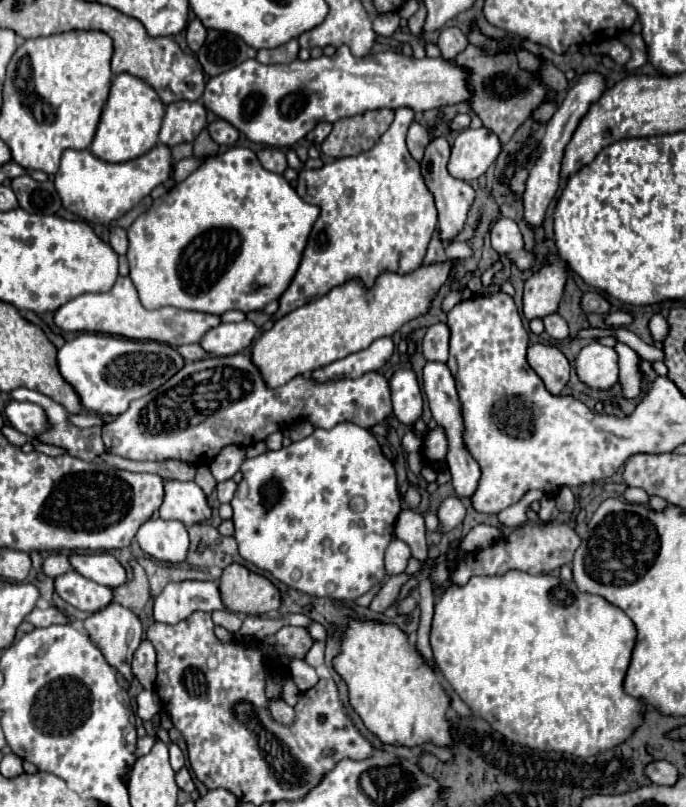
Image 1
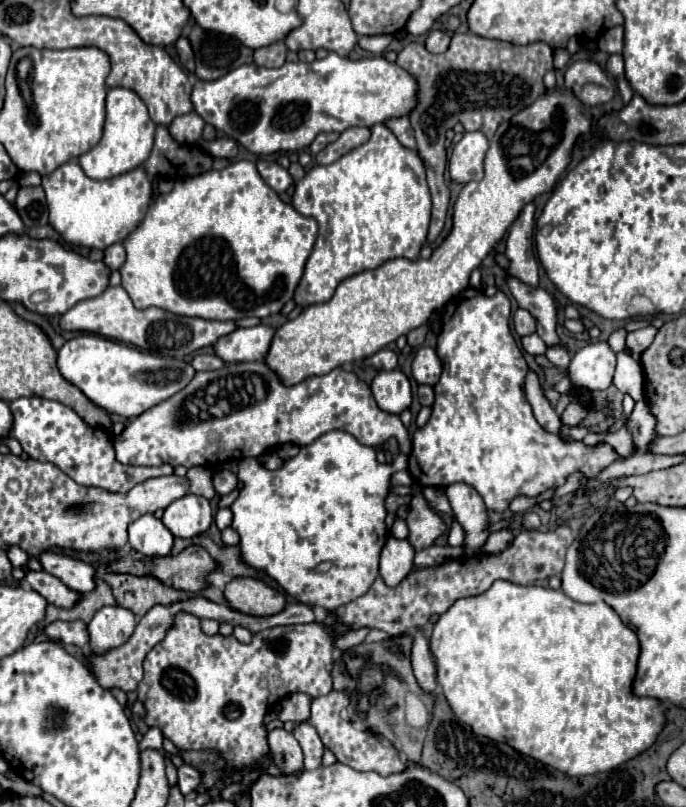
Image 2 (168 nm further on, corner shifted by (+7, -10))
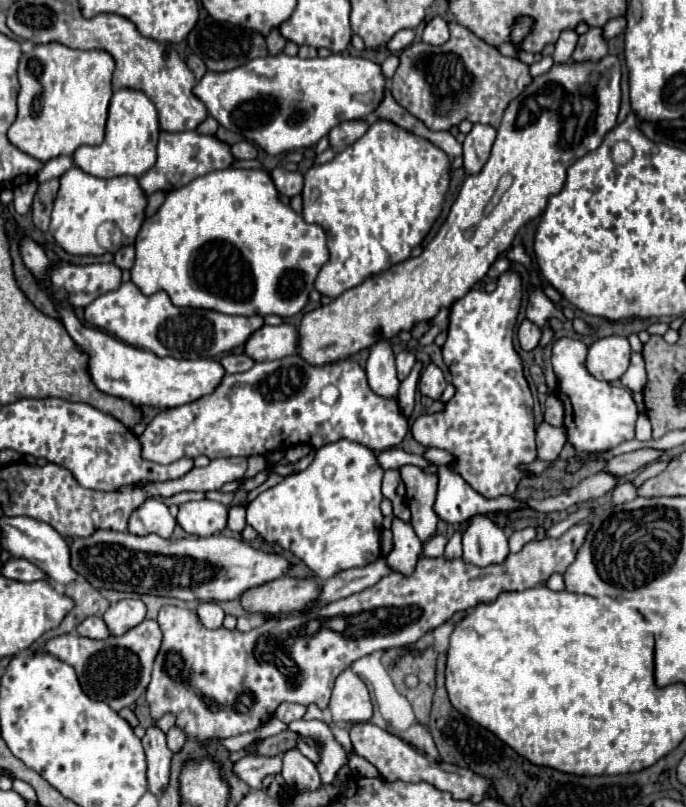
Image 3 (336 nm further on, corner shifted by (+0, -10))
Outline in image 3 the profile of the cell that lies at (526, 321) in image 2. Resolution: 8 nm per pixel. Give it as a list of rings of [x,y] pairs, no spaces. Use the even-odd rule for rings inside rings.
[[[525,319],[521,323],[521,327],[519,327],[517,339],[519,339],[519,347],[523,351],[533,351],[539,345],[541,331],[539,331],[539,327],[535,327],[535,323],[527,323],[527,319]]]

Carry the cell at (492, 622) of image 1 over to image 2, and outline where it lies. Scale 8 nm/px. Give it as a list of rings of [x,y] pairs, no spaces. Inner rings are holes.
[[[500,579],[500,581],[494,581],[494,585],[480,595],[458,599],[446,613],[440,615],[440,619],[434,623],[434,629],[430,635],[430,653],[436,659],[438,683],[450,703],[452,711],[456,713],[456,717],[462,723],[470,725],[472,731],[476,731],[476,735],[480,735],[480,737],[508,743],[512,749],[516,749],[528,757],[534,757],[536,761],[542,761],[544,765],[550,765],[568,775],[574,775],[574,777],[610,771],[610,769],[618,767],[620,763],[636,757],[638,753],[642,753],[644,749],[648,749],[654,743],[656,735],[660,733],[660,729],[666,721],[660,701],[656,701],[652,697],[632,695],[632,679],[636,673],[640,645],[636,639],[636,633],[630,627],[626,627],[620,621],[620,617],[616,615],[616,611],[612,607],[608,607],[604,601],[586,605],[586,603],[572,601],[570,597],[566,597],[564,591],[554,591],[550,587],[540,587],[540,585],[522,587],[522,585]]]

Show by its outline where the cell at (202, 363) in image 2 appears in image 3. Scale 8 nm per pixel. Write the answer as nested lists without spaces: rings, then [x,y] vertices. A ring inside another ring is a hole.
[[[227,355],[221,359],[221,363],[227,373],[243,373],[255,365],[255,359],[251,359],[249,355]]]

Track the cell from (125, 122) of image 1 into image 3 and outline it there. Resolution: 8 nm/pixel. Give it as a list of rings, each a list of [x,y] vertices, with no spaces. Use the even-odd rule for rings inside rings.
[[[119,89],[113,93],[109,103],[109,117],[105,139],[101,145],[83,145],[75,149],[73,163],[95,177],[111,179],[119,175],[141,177],[155,165],[155,139],[159,137],[159,119],[157,109],[147,95],[135,89]]]

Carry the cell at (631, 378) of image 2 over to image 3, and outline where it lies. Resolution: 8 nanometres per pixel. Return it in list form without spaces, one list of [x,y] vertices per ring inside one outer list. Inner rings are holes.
[[[633,353],[631,357],[631,365],[629,369],[623,373],[621,383],[631,389],[631,391],[643,391],[645,383],[647,383],[647,373],[645,373],[645,363],[643,363],[643,355],[641,353]]]

